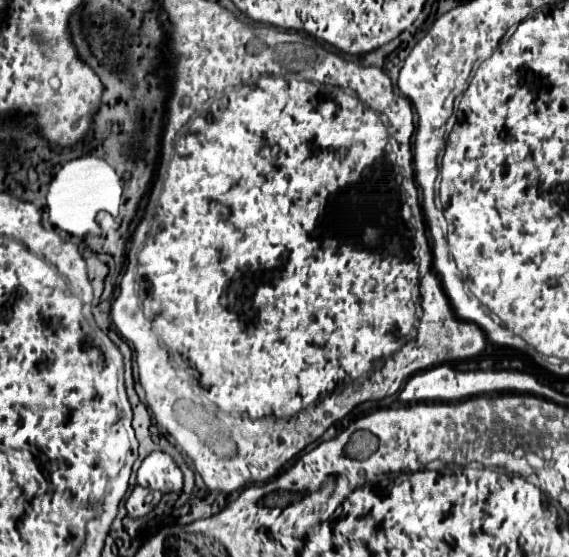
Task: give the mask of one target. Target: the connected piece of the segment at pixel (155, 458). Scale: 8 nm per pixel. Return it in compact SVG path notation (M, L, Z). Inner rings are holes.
M154 451L142 461L138 469L138 485L150 487L162 493L180 491L182 489L182 471L168 453Z

